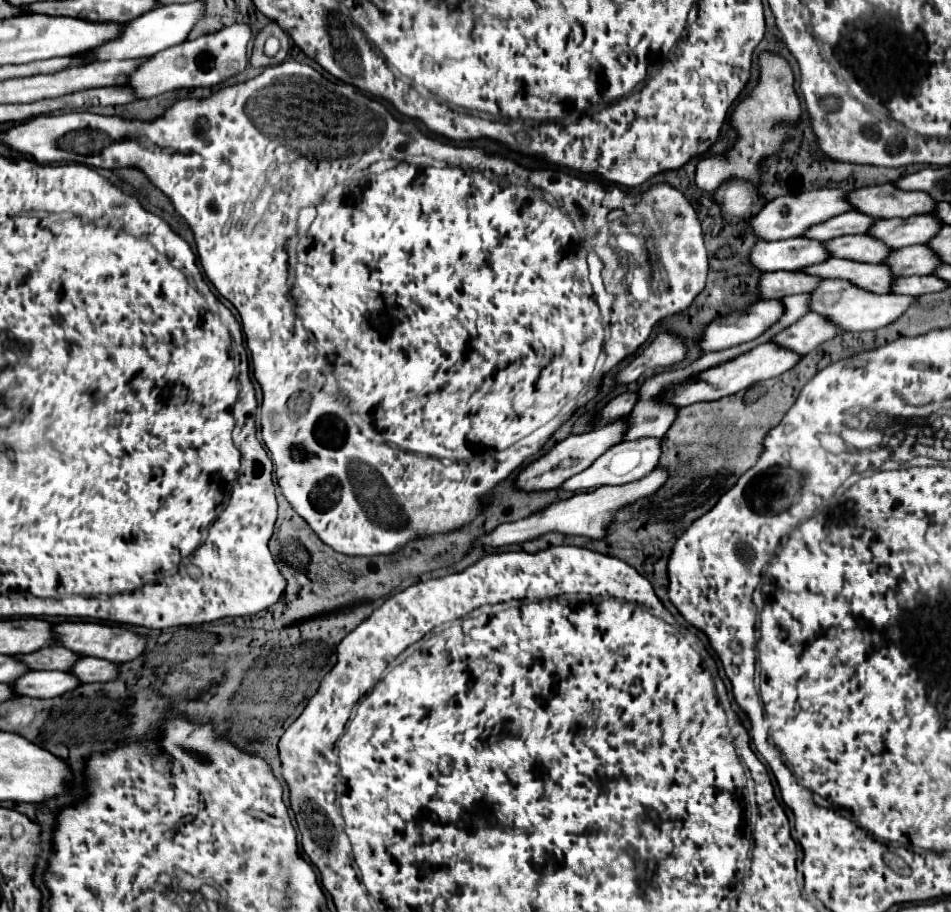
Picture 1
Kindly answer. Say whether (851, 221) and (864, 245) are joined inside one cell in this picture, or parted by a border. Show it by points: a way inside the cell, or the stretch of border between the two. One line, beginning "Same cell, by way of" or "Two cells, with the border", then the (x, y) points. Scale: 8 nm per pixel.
Two cells, with the border (824, 243), (826, 241), (832, 240), (833, 238), (838, 238), (841, 236), (868, 233)

